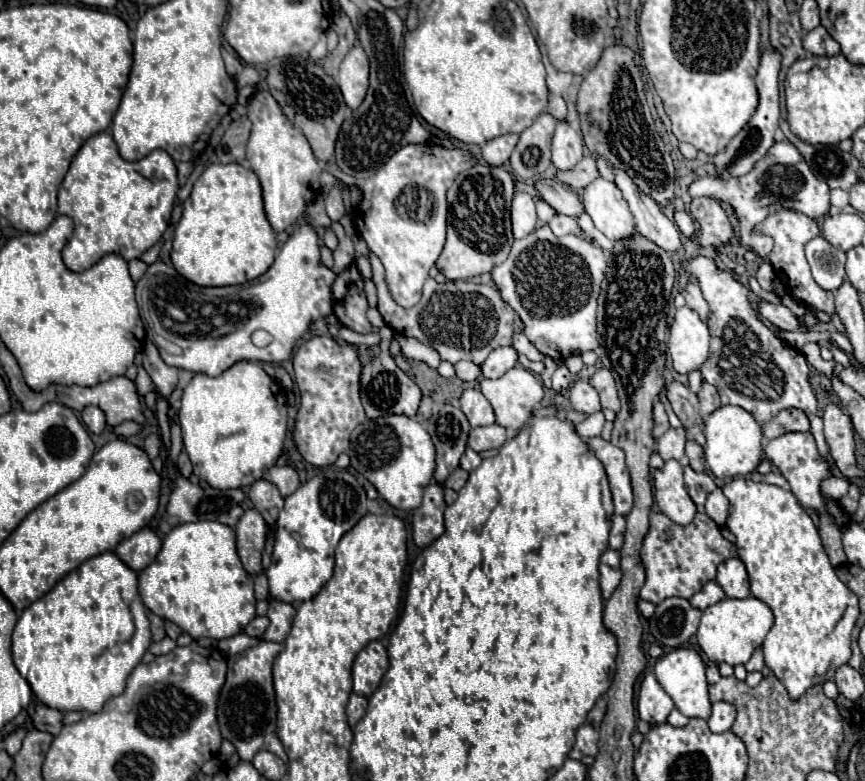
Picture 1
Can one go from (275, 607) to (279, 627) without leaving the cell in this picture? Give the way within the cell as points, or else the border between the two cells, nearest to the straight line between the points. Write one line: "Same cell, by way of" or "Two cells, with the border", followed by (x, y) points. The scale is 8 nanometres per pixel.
Same cell, by way of (281, 617)

